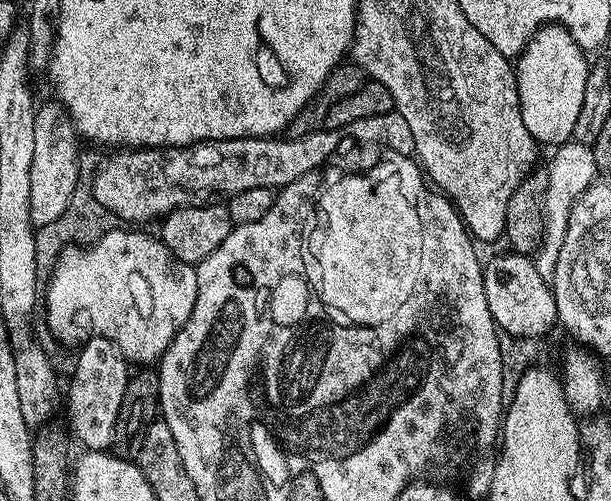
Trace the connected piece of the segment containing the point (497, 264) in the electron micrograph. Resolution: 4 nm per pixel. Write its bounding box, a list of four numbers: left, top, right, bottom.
[483,252,558,340]

